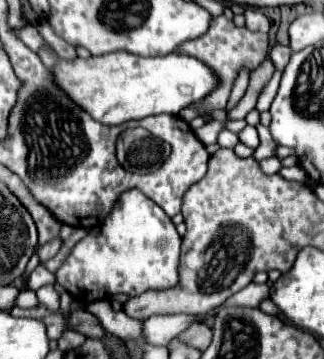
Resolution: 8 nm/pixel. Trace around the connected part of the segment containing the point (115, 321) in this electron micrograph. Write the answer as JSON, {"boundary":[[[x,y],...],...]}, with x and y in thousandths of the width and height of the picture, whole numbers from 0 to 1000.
{"boundary":[[[299,838],[269,850],[262,861],[275,861],[275,872],[299,877],[318,916],[330,928],[349,928],[361,939],[410,939],[423,944],[423,933],[435,933],[435,894],[398,889],[380,866],[349,866],[349,855],[336,850],[336,838]]]}

